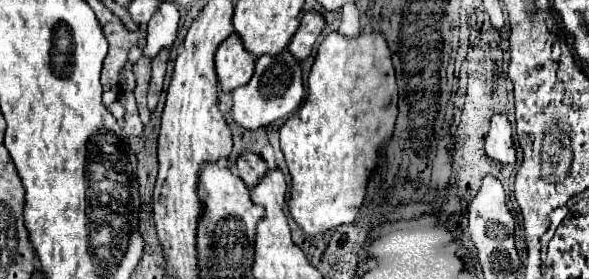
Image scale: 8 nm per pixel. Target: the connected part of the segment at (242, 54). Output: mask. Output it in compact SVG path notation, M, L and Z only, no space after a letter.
M230 34L216 52L216 74L224 92L244 86L254 74L256 58L250 54L238 34Z

